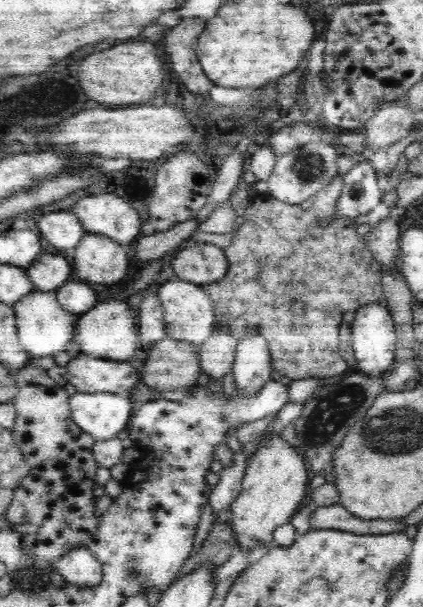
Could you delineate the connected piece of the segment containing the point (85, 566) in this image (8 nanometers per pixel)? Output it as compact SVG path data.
M85 546L74 548L61 555L56 567L65 582L80 588L95 588L103 580L102 564Z

